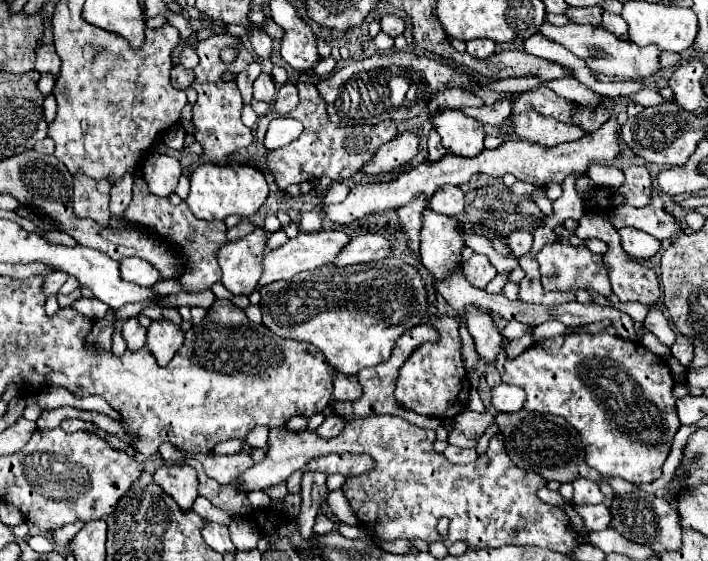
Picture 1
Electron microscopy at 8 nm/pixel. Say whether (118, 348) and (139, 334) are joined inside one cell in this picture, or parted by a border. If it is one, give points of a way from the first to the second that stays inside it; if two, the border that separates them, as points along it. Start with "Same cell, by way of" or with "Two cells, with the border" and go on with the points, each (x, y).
Two cells, with the border (120, 325), (122, 336), (124, 337), (126, 344), (128, 345), (128, 349)

